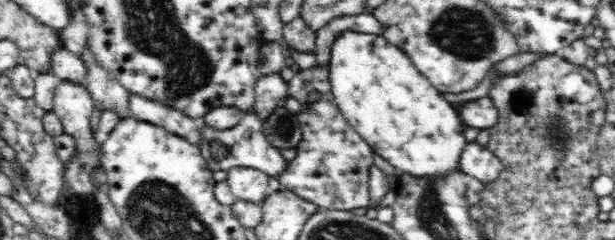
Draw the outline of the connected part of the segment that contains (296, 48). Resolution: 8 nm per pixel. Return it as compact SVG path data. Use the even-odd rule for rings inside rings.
M301 18L284 23L280 39L293 53L316 55L315 33Z

